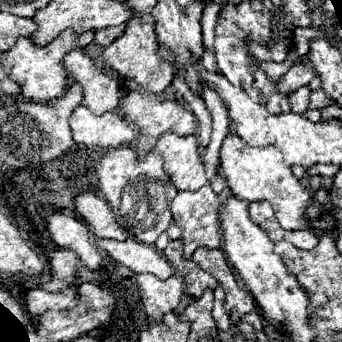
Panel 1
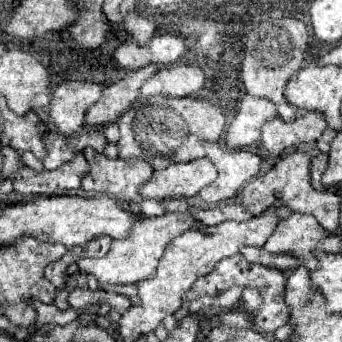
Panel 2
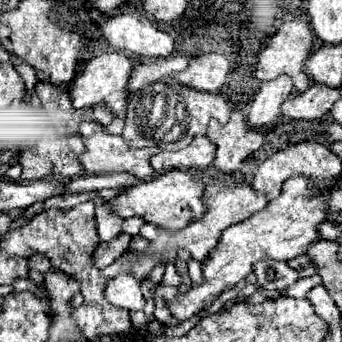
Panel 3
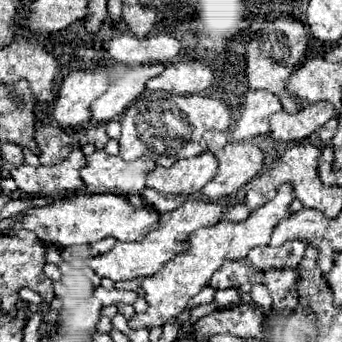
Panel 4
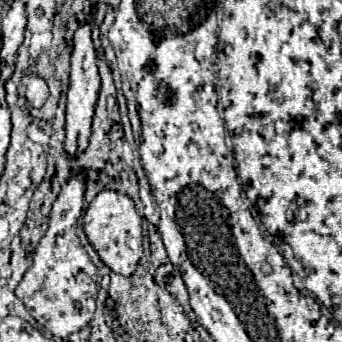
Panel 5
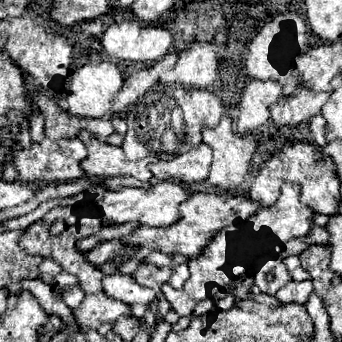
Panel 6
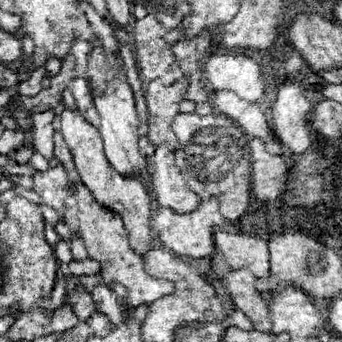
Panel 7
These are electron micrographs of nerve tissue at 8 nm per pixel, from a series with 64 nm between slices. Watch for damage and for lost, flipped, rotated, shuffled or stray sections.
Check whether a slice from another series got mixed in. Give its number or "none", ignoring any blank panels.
5

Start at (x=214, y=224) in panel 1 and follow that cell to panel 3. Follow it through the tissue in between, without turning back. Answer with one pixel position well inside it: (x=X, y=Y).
(x=106, y=154)

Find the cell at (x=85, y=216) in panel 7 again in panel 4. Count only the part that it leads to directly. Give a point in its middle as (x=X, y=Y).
(x=187, y=274)

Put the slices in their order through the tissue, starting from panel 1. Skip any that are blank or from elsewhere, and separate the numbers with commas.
1, 2, 4, 7, 6, 3

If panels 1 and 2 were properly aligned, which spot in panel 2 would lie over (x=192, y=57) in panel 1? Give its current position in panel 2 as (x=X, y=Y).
(x=255, y=236)

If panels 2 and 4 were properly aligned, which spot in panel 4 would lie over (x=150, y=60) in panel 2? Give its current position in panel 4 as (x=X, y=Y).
(x=148, y=58)

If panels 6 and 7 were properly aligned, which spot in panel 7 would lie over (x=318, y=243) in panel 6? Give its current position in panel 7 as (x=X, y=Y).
(x=116, y=326)

